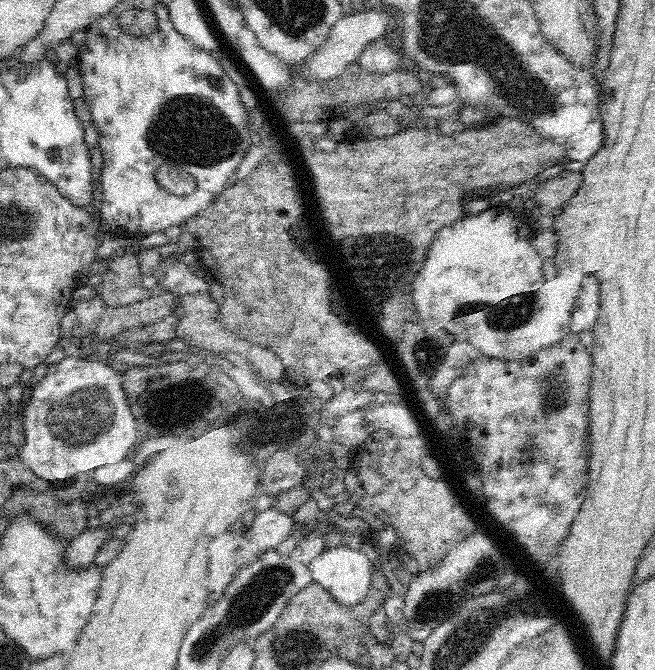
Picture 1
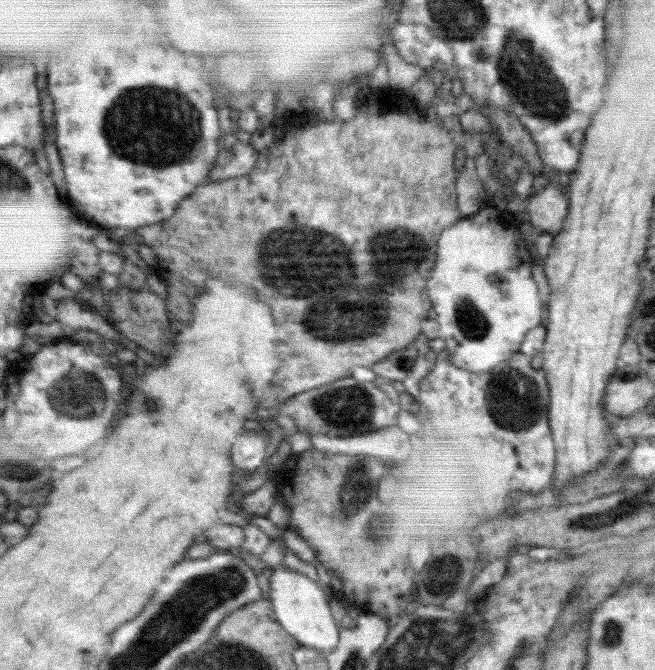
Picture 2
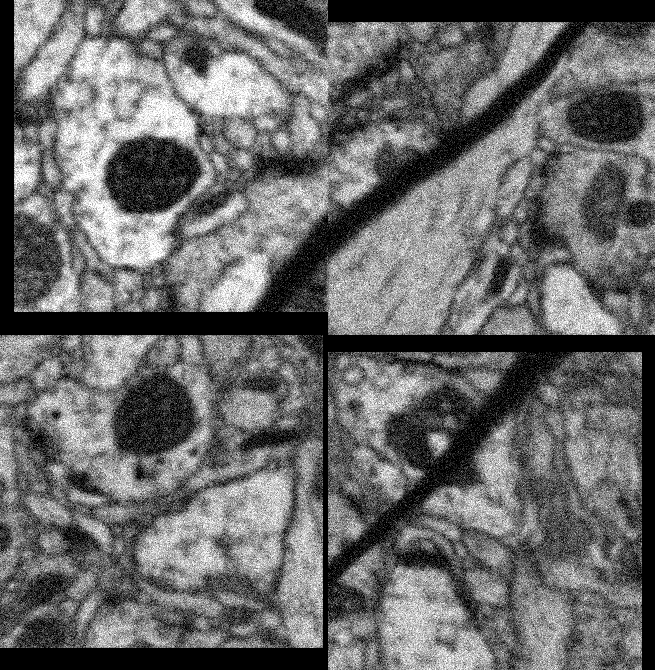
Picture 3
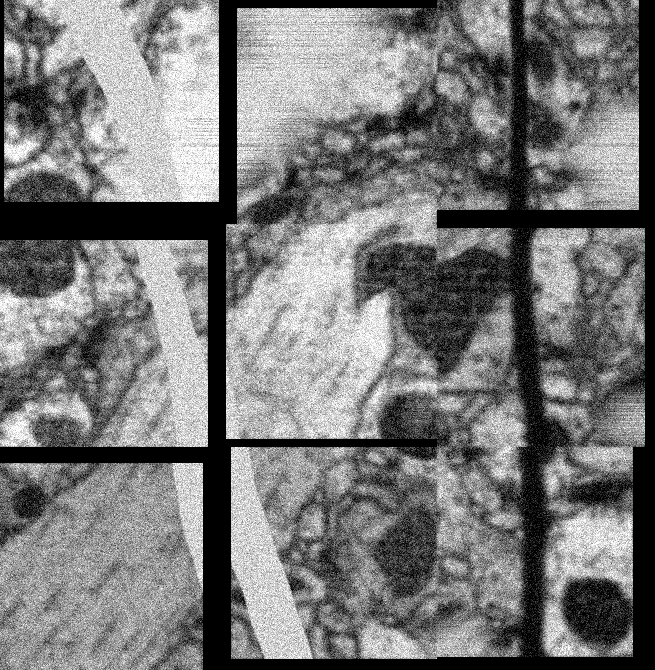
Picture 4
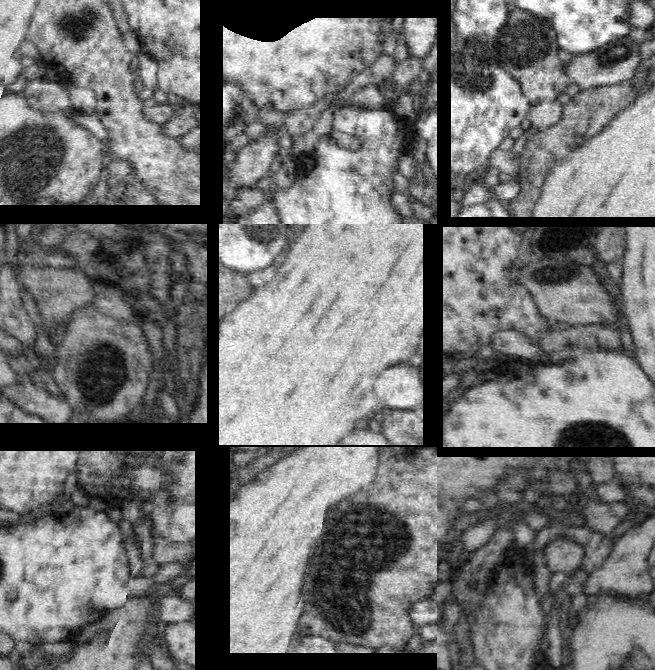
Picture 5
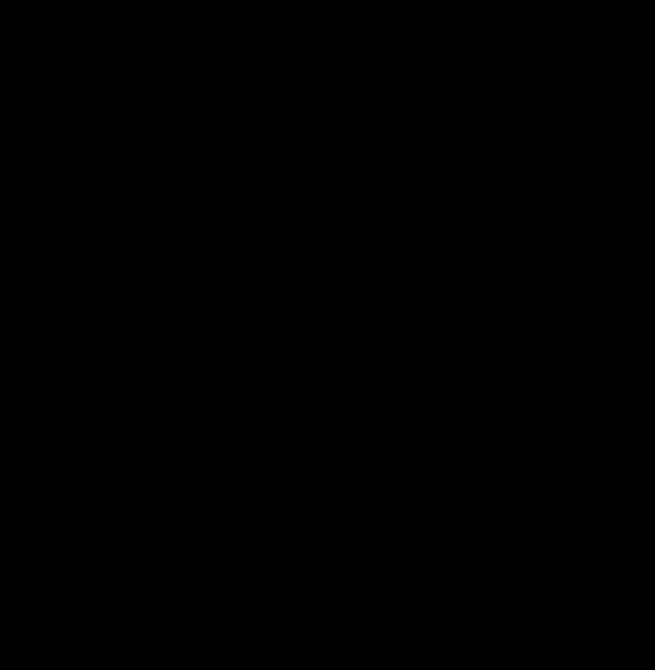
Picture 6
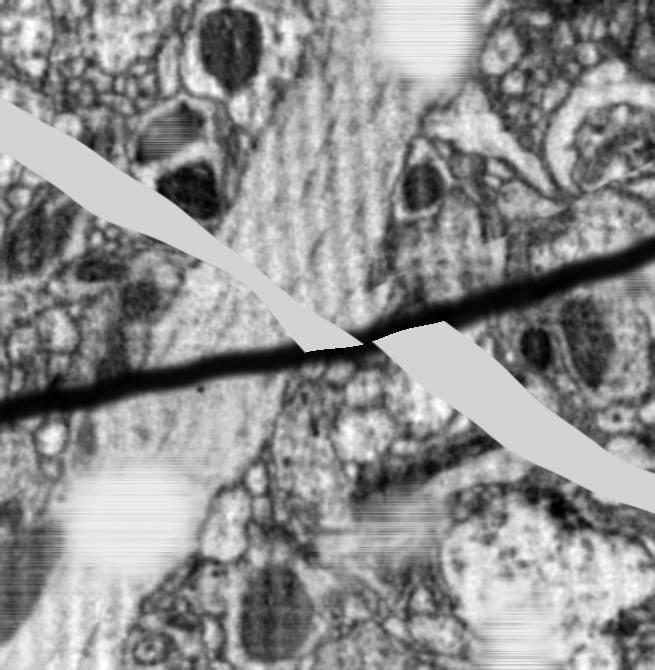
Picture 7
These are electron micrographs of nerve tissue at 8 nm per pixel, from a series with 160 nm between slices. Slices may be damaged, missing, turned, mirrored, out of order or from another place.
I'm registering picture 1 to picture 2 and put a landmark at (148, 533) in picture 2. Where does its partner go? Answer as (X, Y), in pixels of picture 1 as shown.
(212, 530)

